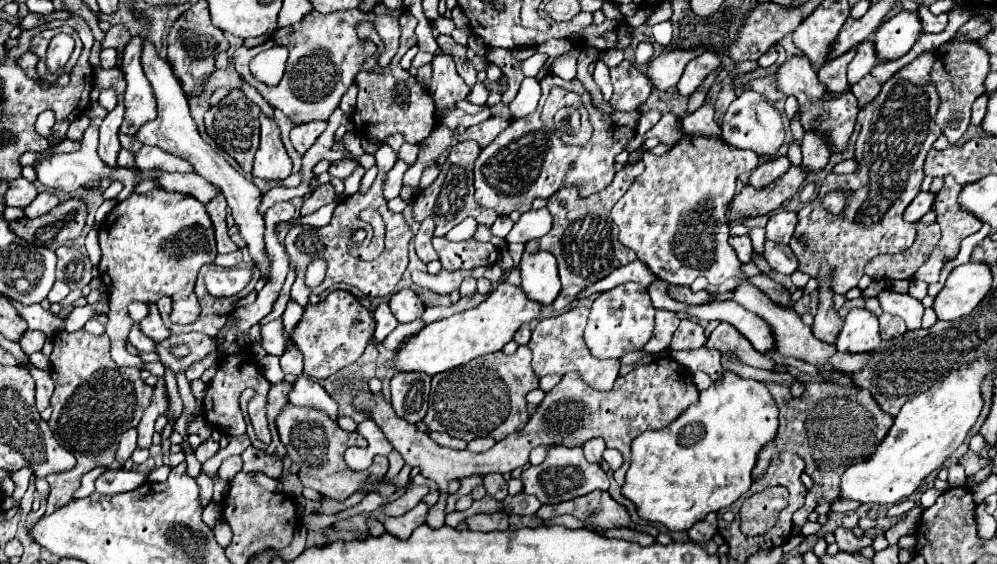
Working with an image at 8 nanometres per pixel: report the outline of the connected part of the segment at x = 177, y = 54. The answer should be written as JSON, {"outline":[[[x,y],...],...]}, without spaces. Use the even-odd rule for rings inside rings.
{"outline":[[[195,3],[195,5],[191,5],[173,23],[171,33],[169,33],[169,63],[173,67],[175,77],[181,81],[185,93],[197,93],[199,91],[199,83],[215,69],[213,57],[219,51],[227,51],[227,47],[229,47],[229,43],[223,37],[223,31],[217,29],[211,23],[207,3]],[[197,35],[205,35],[205,37],[197,37]]]}

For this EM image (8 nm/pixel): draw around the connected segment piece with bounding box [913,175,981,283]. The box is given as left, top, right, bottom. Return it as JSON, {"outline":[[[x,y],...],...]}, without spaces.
{"outline":[[[947,175],[943,189],[935,195],[935,203],[933,203],[933,211],[937,213],[937,223],[939,223],[939,227],[941,227],[941,239],[939,239],[937,247],[933,249],[931,257],[927,259],[927,263],[923,263],[923,265],[917,269],[917,275],[913,275],[915,279],[921,279],[921,281],[925,281],[925,283],[935,283],[935,281],[939,279],[943,261],[955,257],[955,255],[959,253],[959,243],[961,243],[967,235],[971,235],[971,233],[975,233],[975,231],[981,229],[981,221],[979,221],[973,213],[967,213],[967,211],[963,211],[963,209],[957,205],[957,195],[959,195],[959,191],[961,191],[961,185],[959,185],[953,177]]]}

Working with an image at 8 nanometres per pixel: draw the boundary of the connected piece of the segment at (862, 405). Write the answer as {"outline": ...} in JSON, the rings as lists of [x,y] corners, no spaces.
{"outline":[[[811,381],[807,383],[805,395],[799,399],[791,395],[787,385],[767,383],[767,387],[771,387],[771,395],[779,407],[779,433],[775,441],[759,455],[757,467],[763,469],[753,469],[753,479],[761,479],[765,475],[773,453],[793,451],[801,455],[801,459],[805,461],[805,473],[813,479],[813,487],[806,495],[804,506],[793,515],[794,526],[801,529],[807,523],[809,513],[815,511],[819,499],[839,499],[841,473],[851,463],[861,459],[865,461],[865,457],[869,457],[869,453],[877,449],[877,445],[885,439],[885,433],[889,433],[893,417],[885,413],[877,405],[877,401],[873,401],[873,395],[867,389],[861,387],[847,389],[829,381]]]}

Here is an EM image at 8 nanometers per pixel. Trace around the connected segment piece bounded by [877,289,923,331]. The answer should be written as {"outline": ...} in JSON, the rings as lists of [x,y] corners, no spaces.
{"outline":[[[883,289],[877,295],[883,313],[891,313],[901,317],[907,323],[907,329],[919,329],[921,327],[921,317],[923,317],[923,303],[919,299],[913,299],[911,295],[901,295],[891,289]]]}

